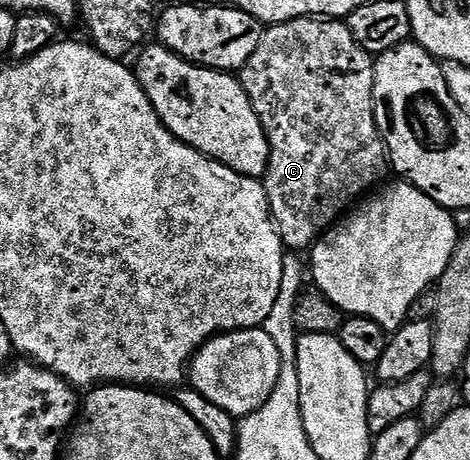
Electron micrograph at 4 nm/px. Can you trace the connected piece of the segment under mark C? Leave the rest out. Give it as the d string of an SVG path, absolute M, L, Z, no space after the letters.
M304 16L298 20L268 25L262 31L259 46L255 46L255 54L251 54L251 58L247 58L247 62L239 70L243 90L255 110L255 114L259 114L259 122L269 139L269 170L263 177L263 183L269 199L269 209L273 213L273 222L277 225L277 231L281 233L281 240L285 243L286 249L302 250L301 248L305 247L308 249L318 237L328 232L338 220L342 219L366 193L376 189L382 183L380 180L384 178L385 171L387 173L390 171L389 153L385 140L381 137L381 131L377 129L373 113L374 63L374 57L367 50L363 50L363 46L359 46L359 42L355 42L355 34L351 34L348 23L337 18Z

